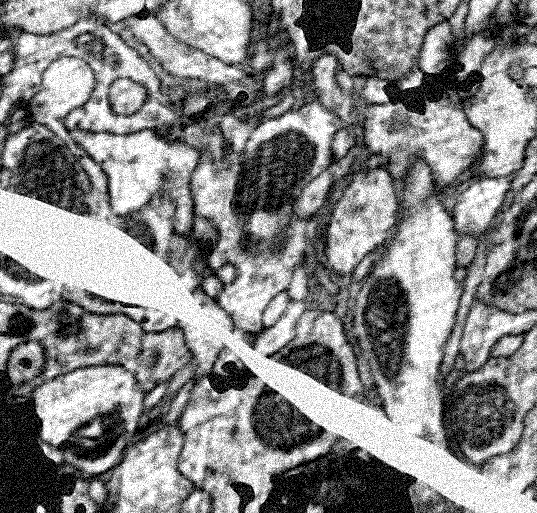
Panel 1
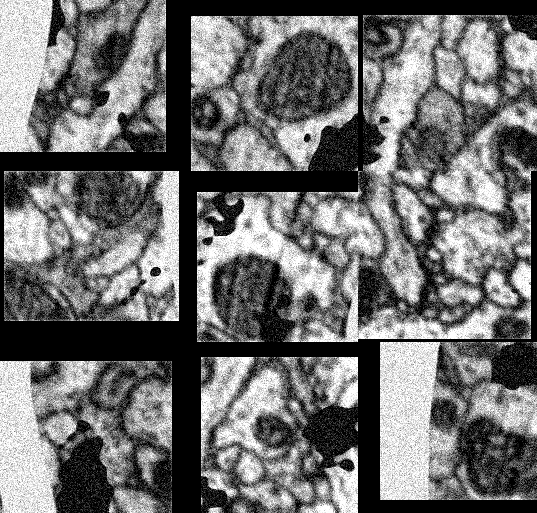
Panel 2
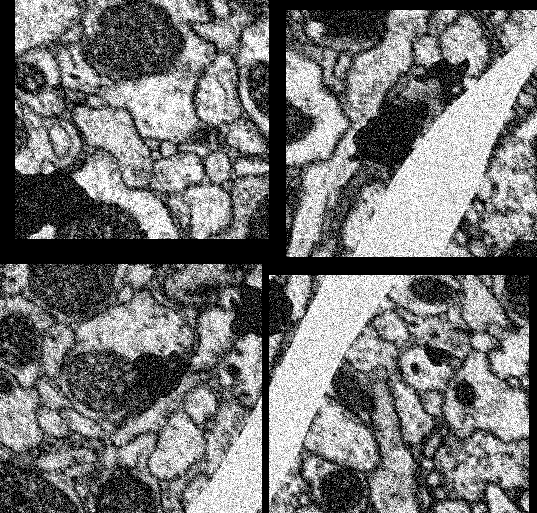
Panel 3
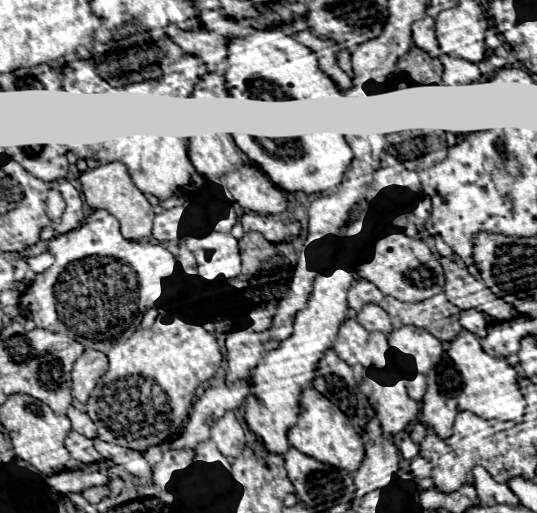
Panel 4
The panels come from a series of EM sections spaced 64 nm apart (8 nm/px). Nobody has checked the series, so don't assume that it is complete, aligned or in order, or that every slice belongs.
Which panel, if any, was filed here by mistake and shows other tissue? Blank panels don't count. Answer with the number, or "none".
1

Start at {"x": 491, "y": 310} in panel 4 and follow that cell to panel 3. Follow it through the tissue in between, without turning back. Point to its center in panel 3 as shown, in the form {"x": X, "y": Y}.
{"x": 481, "y": 308}

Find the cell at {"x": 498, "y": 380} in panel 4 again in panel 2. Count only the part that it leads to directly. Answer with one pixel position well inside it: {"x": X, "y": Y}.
{"x": 460, "y": 182}

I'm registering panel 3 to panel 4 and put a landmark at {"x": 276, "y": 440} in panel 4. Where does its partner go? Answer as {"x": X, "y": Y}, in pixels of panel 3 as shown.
{"x": 248, "y": 404}

